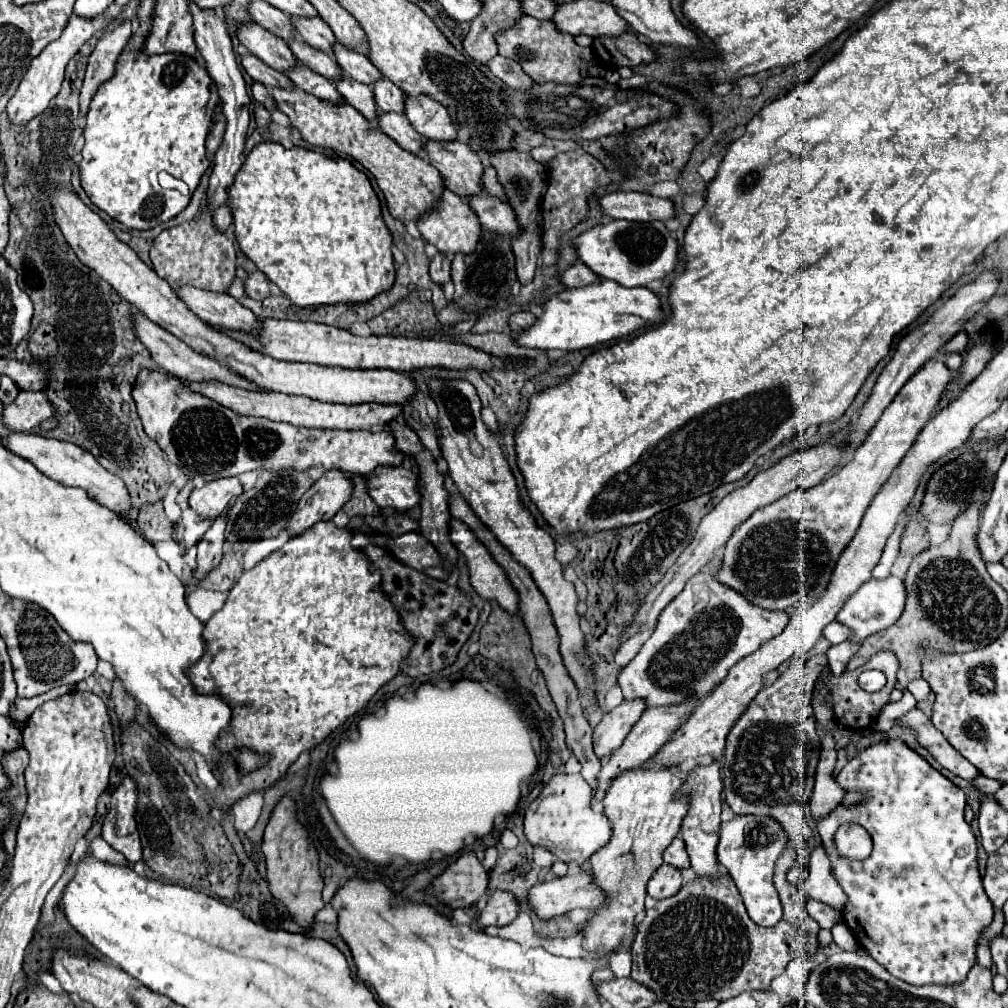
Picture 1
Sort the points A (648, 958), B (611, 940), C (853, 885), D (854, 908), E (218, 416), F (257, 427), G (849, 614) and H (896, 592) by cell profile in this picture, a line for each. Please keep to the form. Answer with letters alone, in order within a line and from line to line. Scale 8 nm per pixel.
A
B
C D
E F
G H

